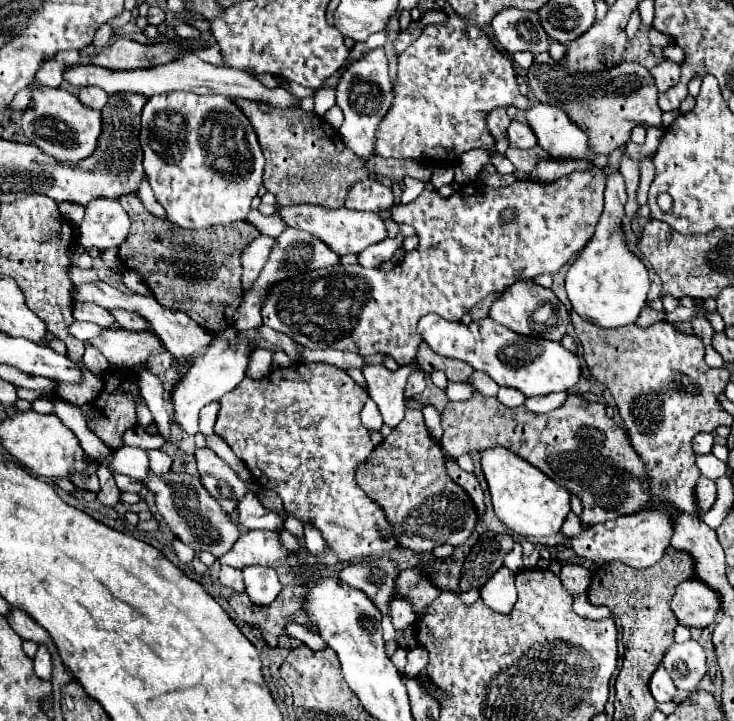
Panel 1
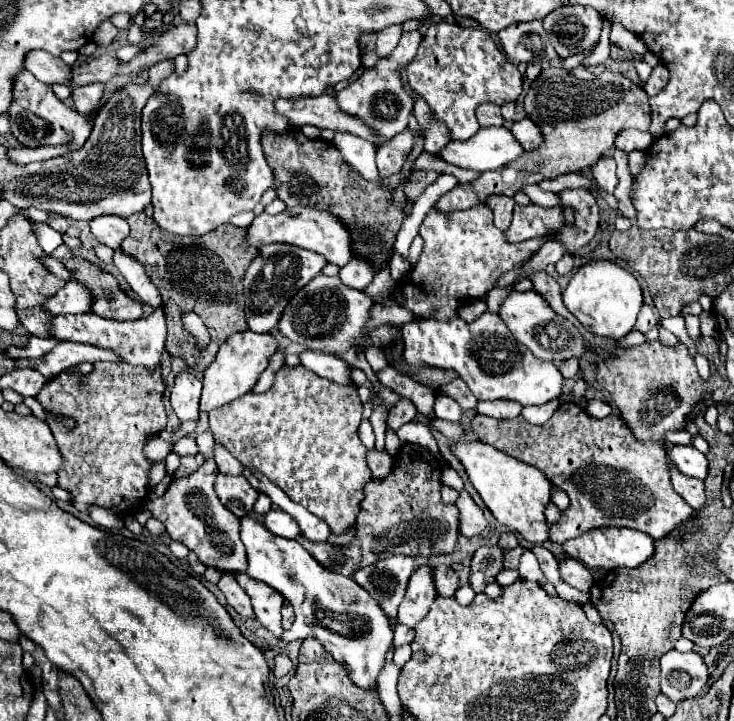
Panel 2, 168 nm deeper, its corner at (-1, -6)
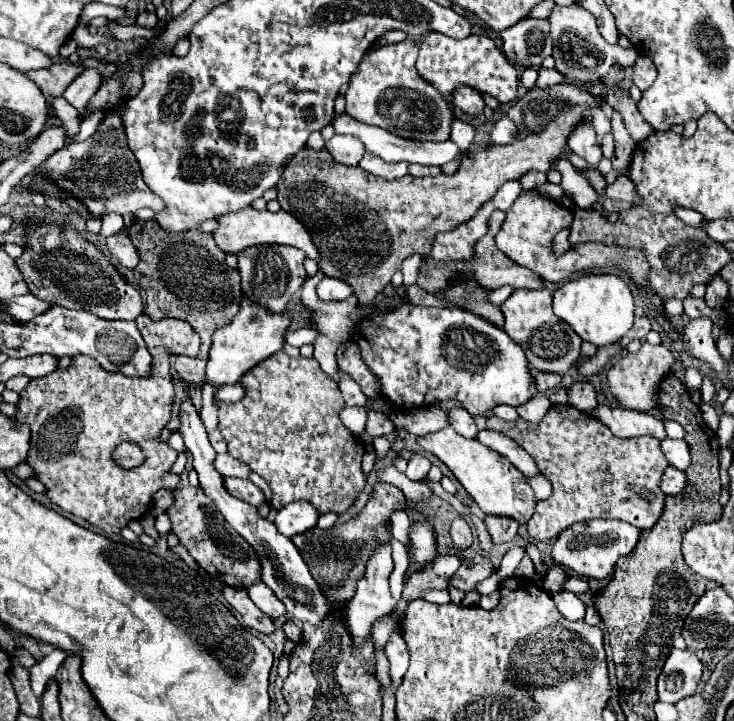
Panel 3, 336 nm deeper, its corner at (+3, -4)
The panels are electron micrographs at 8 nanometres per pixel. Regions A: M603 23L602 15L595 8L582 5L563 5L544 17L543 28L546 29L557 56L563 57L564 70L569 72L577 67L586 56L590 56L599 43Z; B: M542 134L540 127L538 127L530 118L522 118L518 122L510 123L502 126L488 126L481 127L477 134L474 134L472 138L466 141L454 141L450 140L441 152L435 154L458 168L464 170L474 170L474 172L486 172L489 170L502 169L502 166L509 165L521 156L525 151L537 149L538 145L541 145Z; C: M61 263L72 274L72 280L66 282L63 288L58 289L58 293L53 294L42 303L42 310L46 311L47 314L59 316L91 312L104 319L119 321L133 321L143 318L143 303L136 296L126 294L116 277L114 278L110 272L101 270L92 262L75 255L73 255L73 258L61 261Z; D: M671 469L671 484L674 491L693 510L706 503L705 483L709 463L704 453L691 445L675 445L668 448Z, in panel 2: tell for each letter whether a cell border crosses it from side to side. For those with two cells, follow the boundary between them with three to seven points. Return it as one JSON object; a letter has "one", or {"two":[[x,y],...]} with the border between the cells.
{"A":{"two":[[593,49],[573,53],[563,58]]},"B":{"two":[[509,126],[508,129],[513,138],[525,150]]},"C":{"two":[[72,279],[76,278],[90,290],[92,295],[90,311]]},"D":{"two":[[672,466],[676,466],[687,475],[703,479]]}}

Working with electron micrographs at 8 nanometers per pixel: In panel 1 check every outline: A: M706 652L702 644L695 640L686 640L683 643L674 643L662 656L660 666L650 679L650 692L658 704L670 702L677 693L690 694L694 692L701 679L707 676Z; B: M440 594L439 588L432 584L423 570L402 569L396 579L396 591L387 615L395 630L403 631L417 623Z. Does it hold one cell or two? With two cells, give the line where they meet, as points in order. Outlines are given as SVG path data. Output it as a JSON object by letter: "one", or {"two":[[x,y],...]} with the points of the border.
{"A":{"two":[[662,663],[671,678],[678,692]]},"B":{"two":[[393,600],[404,598],[411,606],[416,621]]}}

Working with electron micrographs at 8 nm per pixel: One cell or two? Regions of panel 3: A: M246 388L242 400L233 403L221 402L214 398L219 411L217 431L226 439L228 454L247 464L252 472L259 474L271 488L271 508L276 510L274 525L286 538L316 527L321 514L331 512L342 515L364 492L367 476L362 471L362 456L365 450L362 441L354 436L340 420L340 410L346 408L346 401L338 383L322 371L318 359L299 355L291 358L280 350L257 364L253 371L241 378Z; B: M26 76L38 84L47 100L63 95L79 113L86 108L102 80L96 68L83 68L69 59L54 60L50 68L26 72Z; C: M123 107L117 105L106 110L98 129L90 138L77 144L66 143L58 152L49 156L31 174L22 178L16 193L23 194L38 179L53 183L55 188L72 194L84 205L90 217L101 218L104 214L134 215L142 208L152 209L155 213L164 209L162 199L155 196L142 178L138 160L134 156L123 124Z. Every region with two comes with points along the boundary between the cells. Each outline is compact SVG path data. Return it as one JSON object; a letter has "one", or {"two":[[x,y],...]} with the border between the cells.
{"A":{"two":[[276,510],[292,501],[302,499],[307,500],[320,514]]},"B":{"two":[[86,68],[65,88],[63,94]]},"C":"one"}

